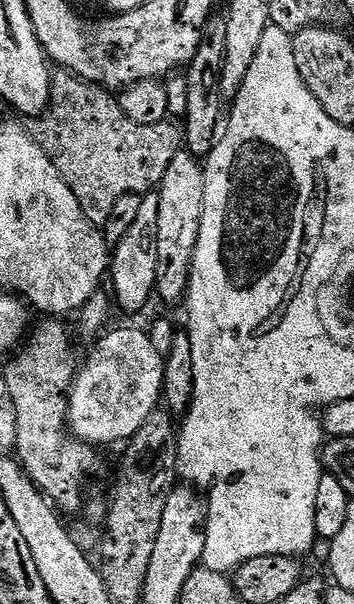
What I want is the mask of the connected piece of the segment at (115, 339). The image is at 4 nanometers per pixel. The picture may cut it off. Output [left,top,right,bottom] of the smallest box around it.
[66,327,164,446]

